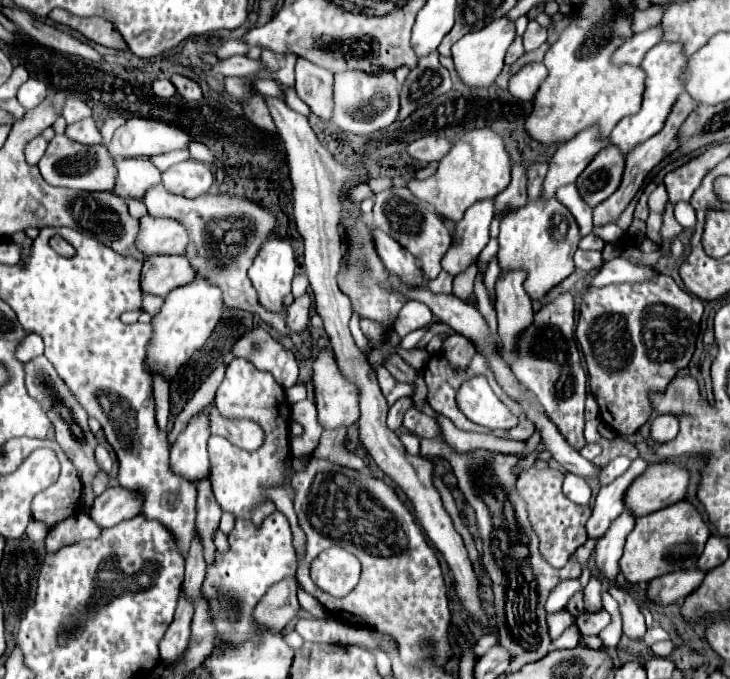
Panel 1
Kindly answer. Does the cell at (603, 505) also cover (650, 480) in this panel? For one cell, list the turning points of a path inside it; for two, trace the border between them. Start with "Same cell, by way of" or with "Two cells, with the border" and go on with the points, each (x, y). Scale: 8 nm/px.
Two cells, with the border (627, 509), (625, 495), (628, 488), (638, 476), (644, 474), (651, 463)

